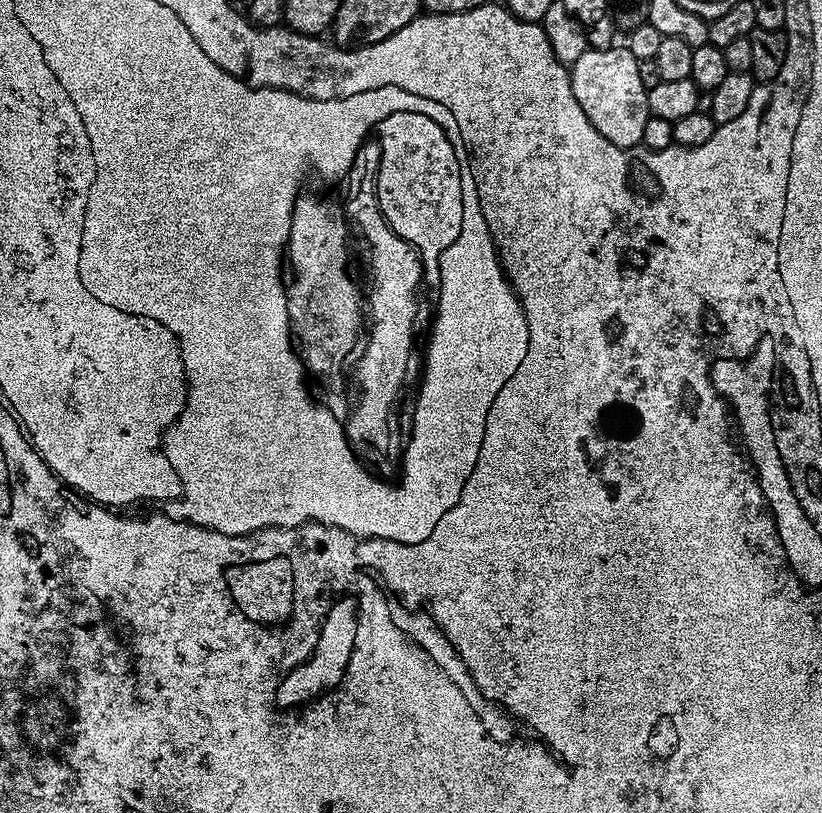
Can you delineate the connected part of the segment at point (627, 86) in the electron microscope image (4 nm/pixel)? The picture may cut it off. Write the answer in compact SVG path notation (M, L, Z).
M589 47L588 52L571 65L572 93L578 98L578 106L582 106L582 114L590 118L602 138L614 142L614 146L632 150L641 143L642 129L648 121L648 88L640 73L641 61L636 60L627 47L616 47Z

